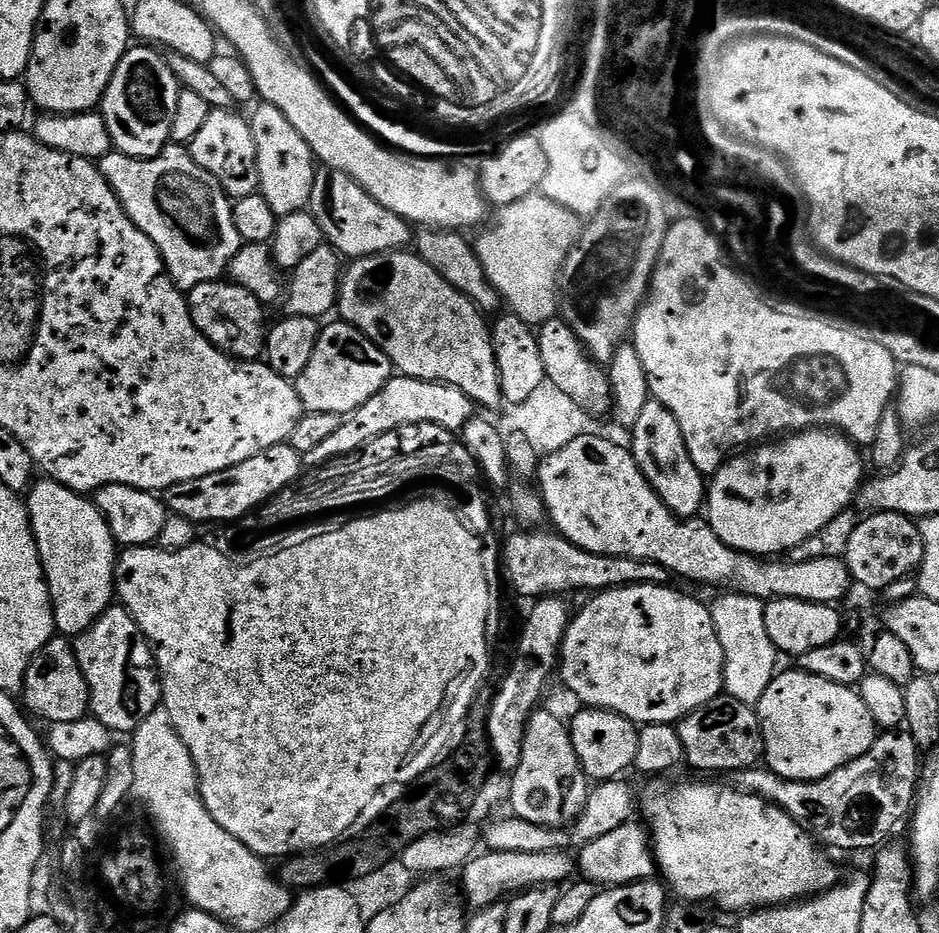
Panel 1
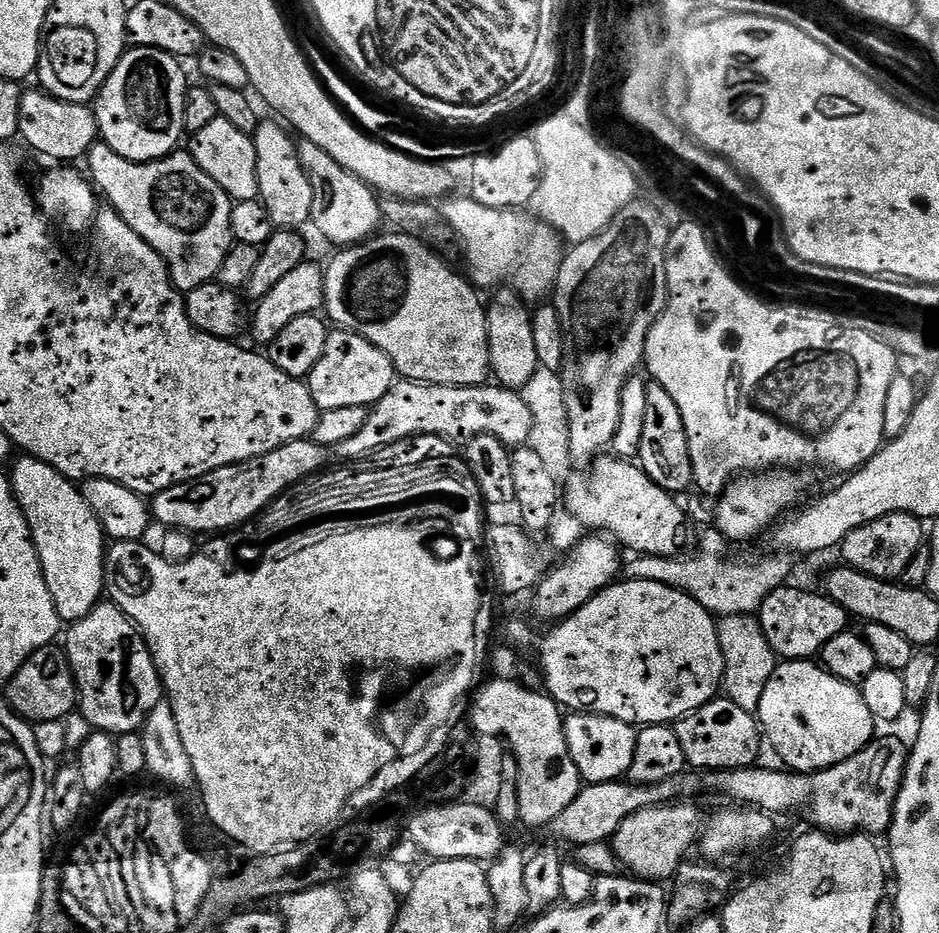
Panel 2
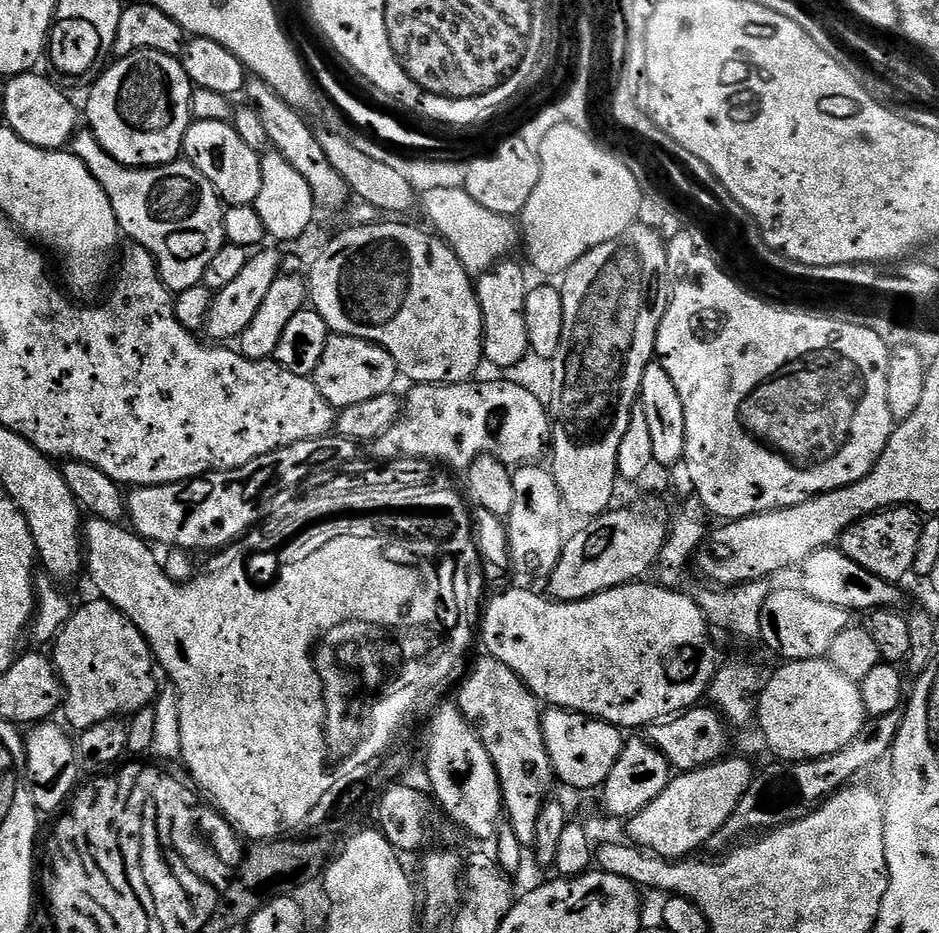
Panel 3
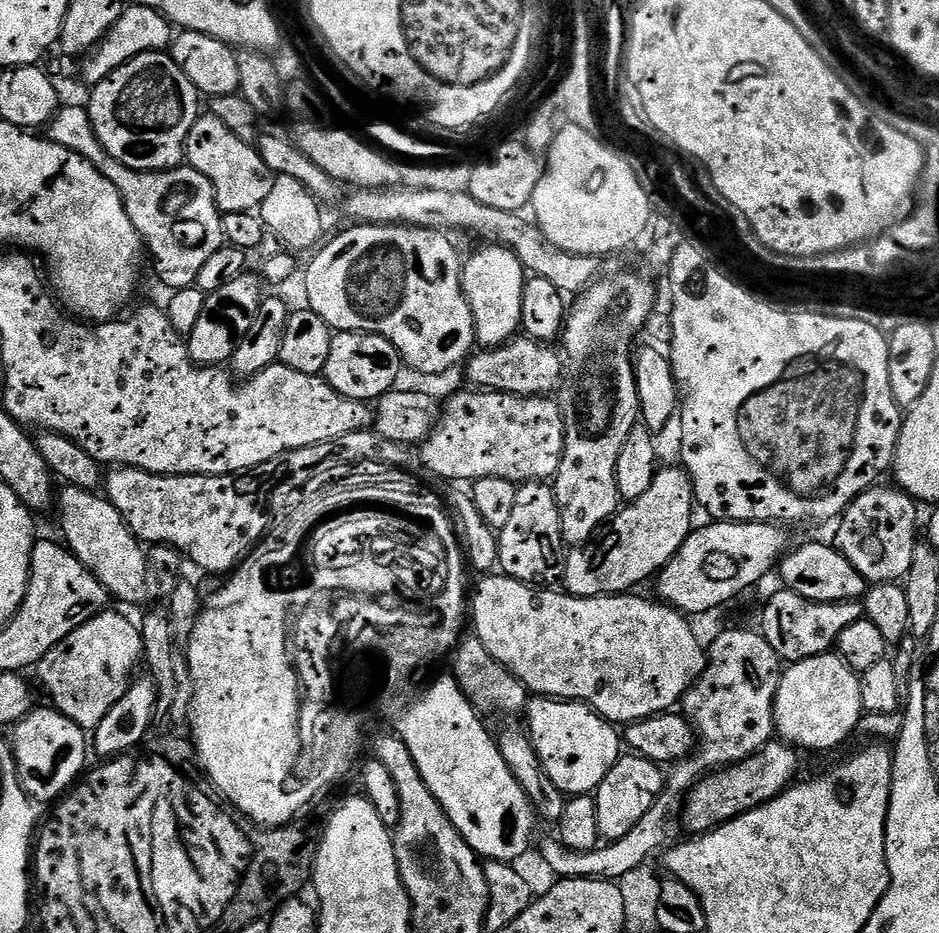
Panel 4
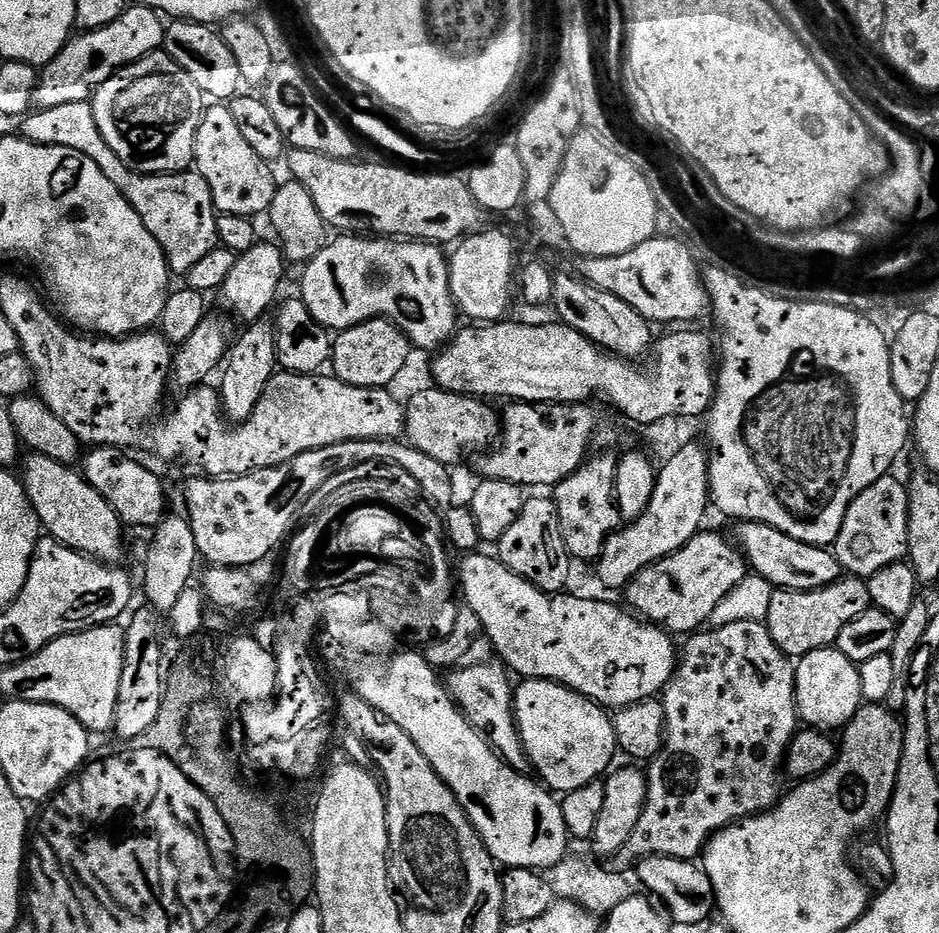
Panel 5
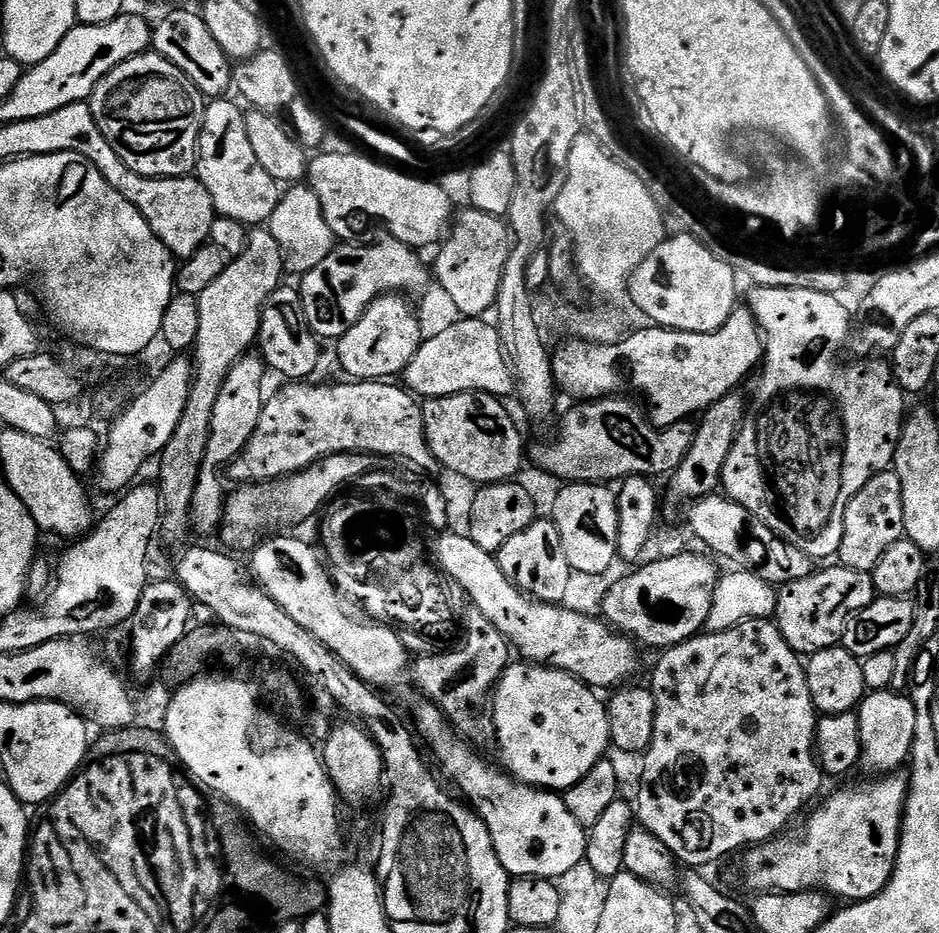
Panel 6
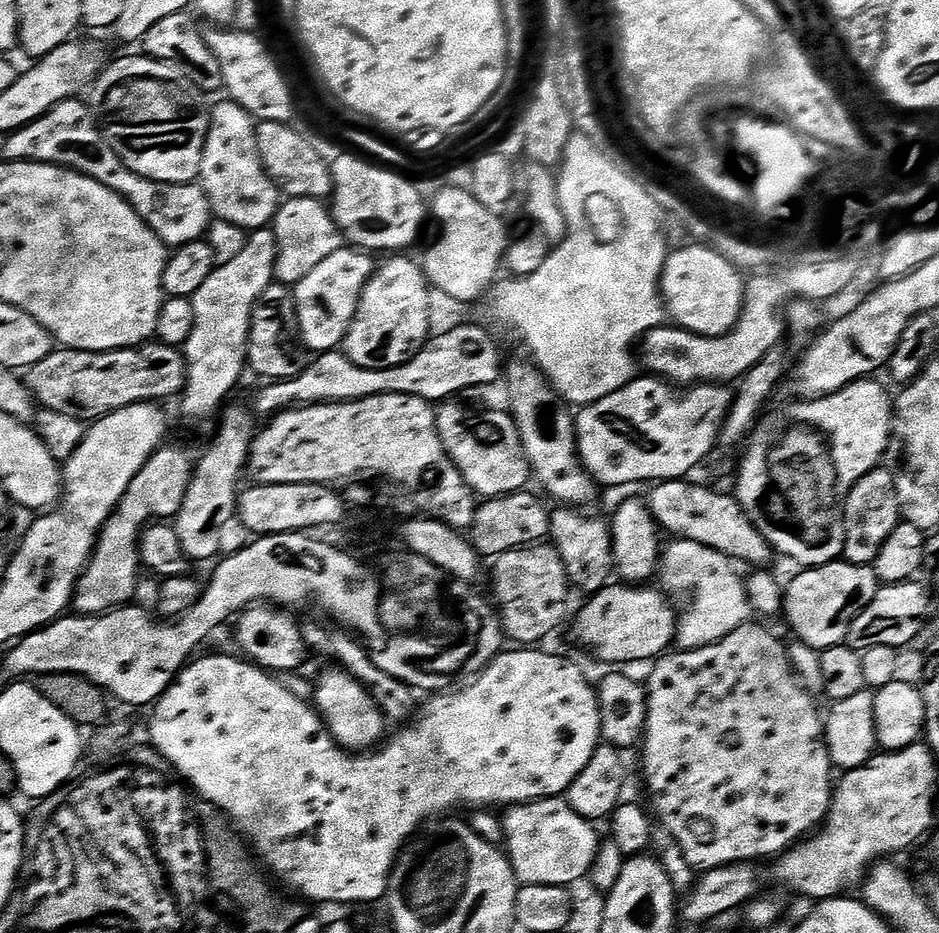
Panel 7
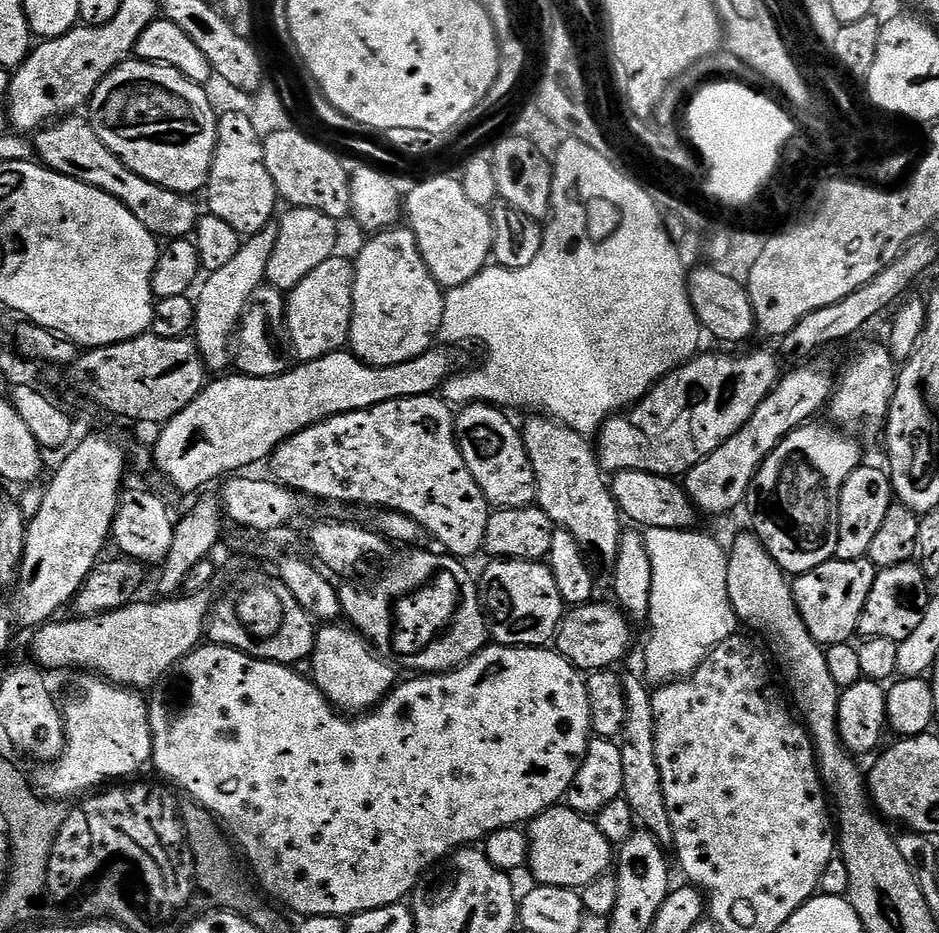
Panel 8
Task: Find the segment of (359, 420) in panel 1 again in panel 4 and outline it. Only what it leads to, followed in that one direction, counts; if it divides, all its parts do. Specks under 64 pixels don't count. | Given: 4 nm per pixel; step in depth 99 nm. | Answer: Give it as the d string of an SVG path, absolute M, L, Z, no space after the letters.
M468 390L472 392L456 392L448 400L448 409L439 413L436 427L428 435L428 439L419 445L418 460L421 460L430 471L436 476L441 476L448 482L475 482L482 478L506 478L513 482L548 482L555 477L556 472L560 469L562 454L564 453L564 413L561 405L556 405L552 398L544 396L512 396L508 392L490 392L487 390Z

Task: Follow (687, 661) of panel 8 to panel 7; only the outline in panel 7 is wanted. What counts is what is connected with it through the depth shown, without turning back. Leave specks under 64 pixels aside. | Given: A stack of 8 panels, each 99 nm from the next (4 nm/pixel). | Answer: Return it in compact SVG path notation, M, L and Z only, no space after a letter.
M676 538L671 543L662 552L662 588L673 597L684 596L685 600L684 612L682 608L676 622L675 643L684 650L710 646L749 623L752 604L748 601L745 577L736 573L737 565L721 552L693 540Z

